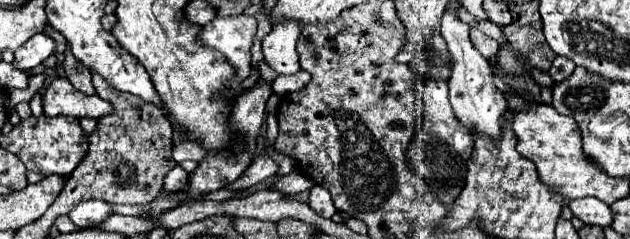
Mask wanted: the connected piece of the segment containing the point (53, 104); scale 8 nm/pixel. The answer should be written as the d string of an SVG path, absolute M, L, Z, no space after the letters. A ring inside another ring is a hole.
M57 78L43 94L43 110L47 116L103 118L113 110L113 106L97 94L83 96L67 78Z

